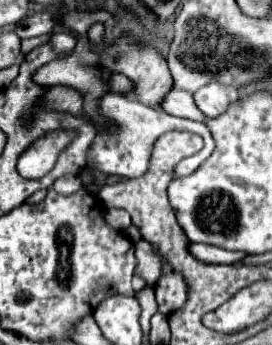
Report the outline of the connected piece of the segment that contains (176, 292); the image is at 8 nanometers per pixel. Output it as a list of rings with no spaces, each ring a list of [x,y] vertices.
[[[172,272],[158,278],[154,292],[156,292],[156,302],[158,302],[158,312],[168,316],[170,312],[181,309],[182,304],[186,302],[188,284],[184,276],[180,276],[178,272]]]

